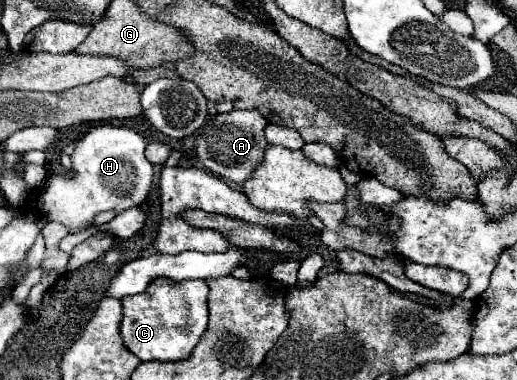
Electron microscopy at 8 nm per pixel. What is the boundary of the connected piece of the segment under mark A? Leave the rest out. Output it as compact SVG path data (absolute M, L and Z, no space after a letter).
M234 109L230 113L208 117L208 121L196 131L196 159L204 165L204 169L226 179L228 183L244 183L246 179L254 177L254 167L262 163L262 155L268 149L268 141L264 137L266 125L268 121L260 111Z

